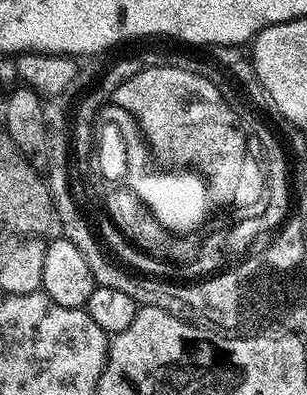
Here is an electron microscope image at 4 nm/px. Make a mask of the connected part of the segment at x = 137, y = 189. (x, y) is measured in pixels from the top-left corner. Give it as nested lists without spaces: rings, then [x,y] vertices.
[[[113,103],[107,104],[99,112],[98,121],[106,121],[106,125],[122,131],[123,141],[128,147],[128,169],[124,184],[136,193],[143,204],[154,217],[169,232],[178,236],[189,235],[206,219],[210,198],[207,193],[205,180],[197,172],[184,173],[152,173],[153,156],[150,153],[142,132],[138,130],[138,122],[126,110],[120,109]]]

